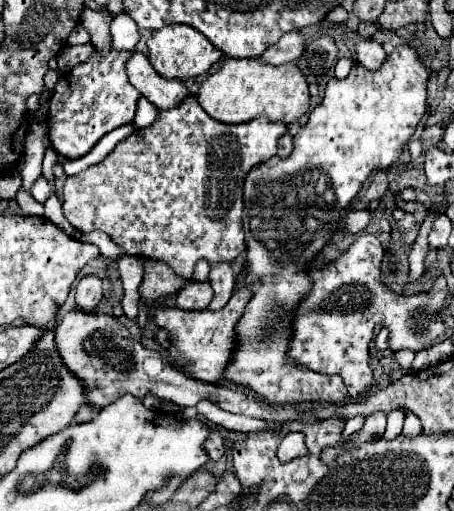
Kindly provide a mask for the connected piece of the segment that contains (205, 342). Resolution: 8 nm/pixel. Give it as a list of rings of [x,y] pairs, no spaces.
[[[236,289],[228,305],[220,311],[184,311],[178,307],[156,309],[156,321],[168,331],[168,355],[178,369],[184,369],[190,377],[206,383],[222,381],[222,371],[230,361],[234,349],[234,323],[240,319],[246,301],[250,299],[248,289]]]

